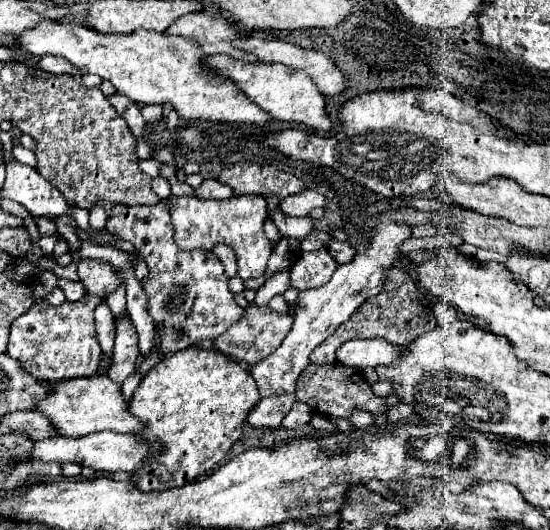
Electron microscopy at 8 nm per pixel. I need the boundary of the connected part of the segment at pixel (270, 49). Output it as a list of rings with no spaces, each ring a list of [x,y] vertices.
[[[243,36],[243,38],[237,38],[235,42],[231,42],[235,48],[243,50],[243,52],[249,52],[249,54],[255,54],[261,62],[279,62],[283,66],[289,66],[289,68],[295,68],[295,70],[301,70],[305,72],[317,86],[317,90],[323,94],[323,96],[333,96],[333,94],[339,94],[341,90],[345,90],[347,86],[347,80],[345,76],[341,74],[341,70],[335,68],[335,64],[319,50],[305,50],[305,48],[299,48],[295,44],[289,44],[289,42],[283,42],[283,40],[261,40],[261,38],[253,38],[253,36]]]

